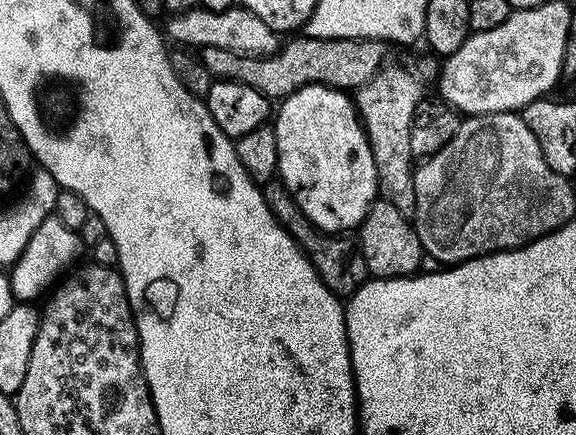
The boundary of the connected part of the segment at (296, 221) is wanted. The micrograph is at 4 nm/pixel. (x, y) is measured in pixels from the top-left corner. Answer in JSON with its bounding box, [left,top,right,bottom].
[262,178,370,298]

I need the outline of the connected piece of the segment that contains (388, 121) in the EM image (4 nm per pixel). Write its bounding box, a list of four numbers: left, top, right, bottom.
[354,66,421,218]

